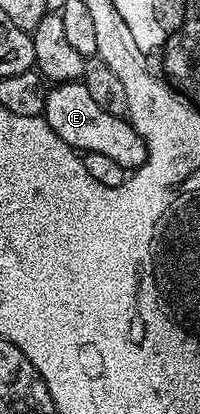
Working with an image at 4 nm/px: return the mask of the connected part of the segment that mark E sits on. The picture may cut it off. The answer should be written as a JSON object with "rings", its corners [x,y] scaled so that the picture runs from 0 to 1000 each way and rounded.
{"rings":[[[415,198],[260,203],[235,225],[220,292],[240,297],[250,314],[270,314],[270,324],[290,324],[290,333],[310,333],[310,343],[340,348],[345,357],[400,372],[465,367],[545,377],[625,411],[705,406],[730,391],[740,379],[730,343],[690,324],[655,287],[510,266],[510,256],[490,256],[490,246],[450,237],[450,217],[430,217]]]}

